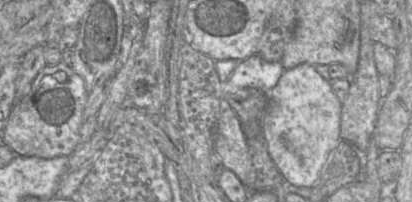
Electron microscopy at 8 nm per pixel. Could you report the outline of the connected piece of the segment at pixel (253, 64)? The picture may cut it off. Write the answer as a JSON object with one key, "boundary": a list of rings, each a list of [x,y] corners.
{"boundary":[[[258,55],[248,57],[240,61],[226,82],[221,82],[222,98],[244,88],[269,92],[276,86],[284,71],[281,62],[267,62]]]}

